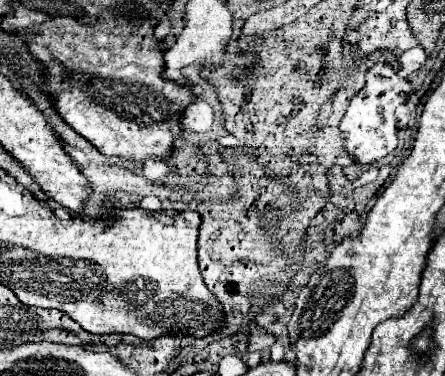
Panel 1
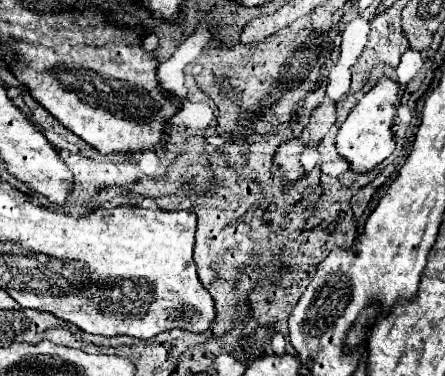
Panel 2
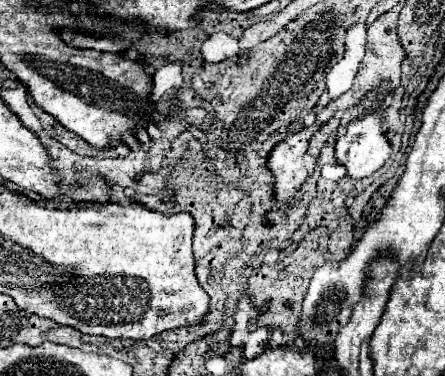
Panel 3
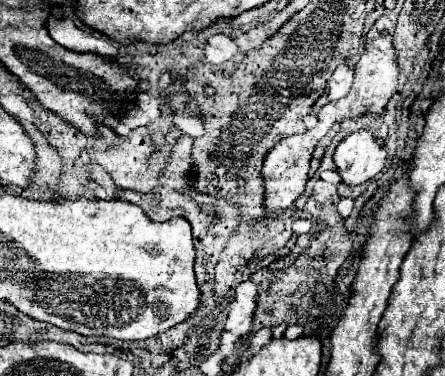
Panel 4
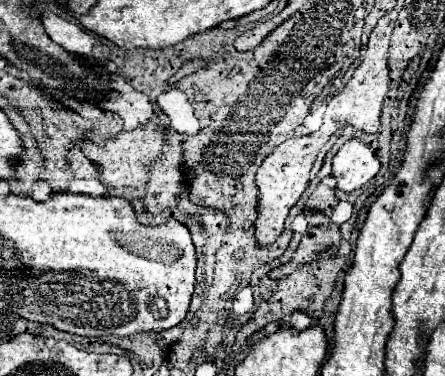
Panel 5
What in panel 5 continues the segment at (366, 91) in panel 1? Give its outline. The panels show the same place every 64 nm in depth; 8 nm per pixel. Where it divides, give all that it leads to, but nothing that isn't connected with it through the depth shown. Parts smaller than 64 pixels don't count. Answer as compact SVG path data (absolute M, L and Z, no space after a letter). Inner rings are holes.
M348 140L332 162L332 176L338 180L336 188L344 192L352 192L362 188L368 180L372 180L380 172L380 160L376 152L362 144L360 140Z

